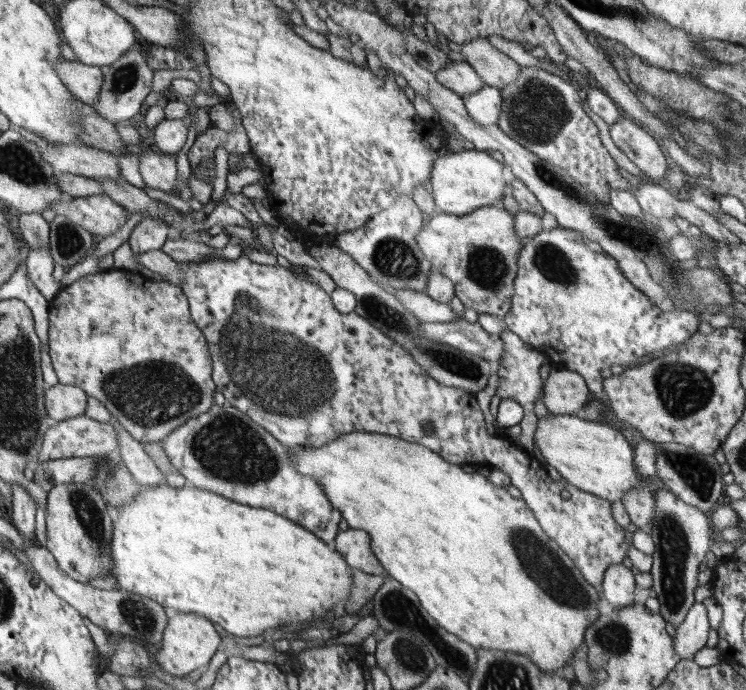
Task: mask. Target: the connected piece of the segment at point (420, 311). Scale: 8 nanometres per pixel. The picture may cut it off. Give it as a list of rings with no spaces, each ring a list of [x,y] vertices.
[[[395,290],[391,294],[401,306],[405,306],[409,312],[415,314],[419,324],[445,324],[445,322],[457,322],[459,318],[451,312],[449,304],[439,304],[431,300],[427,294],[411,292],[411,290]]]

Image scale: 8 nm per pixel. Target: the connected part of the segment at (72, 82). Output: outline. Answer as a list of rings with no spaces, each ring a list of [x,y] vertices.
[[[59,60],[55,64],[55,70],[61,78],[61,82],[69,88],[69,92],[81,102],[81,104],[93,104],[99,98],[101,86],[103,86],[103,68],[99,66],[87,66],[79,62]]]

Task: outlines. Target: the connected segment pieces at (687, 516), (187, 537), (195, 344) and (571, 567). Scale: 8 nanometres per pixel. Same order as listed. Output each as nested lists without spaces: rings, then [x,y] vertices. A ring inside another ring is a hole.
[[[655,488],[653,490],[653,506],[655,506],[655,518],[651,524],[647,524],[647,534],[651,536],[655,544],[655,552],[651,554],[653,558],[653,584],[651,590],[655,590],[657,600],[659,600],[659,612],[661,618],[673,626],[681,624],[689,610],[693,608],[693,590],[697,588],[697,572],[699,564],[709,552],[711,540],[709,540],[709,528],[711,520],[707,514],[701,514],[697,508],[691,508],[683,504],[673,492],[665,488]]]
[[[167,484],[157,488],[141,486],[129,506],[117,508],[111,548],[111,576],[121,590],[151,598],[165,608],[171,606],[179,610],[179,614],[201,614],[211,622],[217,622],[225,632],[241,638],[277,632],[275,628],[287,622],[309,622],[325,616],[329,610],[343,614],[355,584],[353,568],[345,562],[341,552],[333,550],[331,544],[325,544],[313,532],[273,510],[237,504],[189,484],[183,488],[171,488]]]
[[[109,270],[109,272],[97,272],[97,274],[89,274],[83,276],[79,280],[75,280],[73,284],[61,288],[57,292],[57,296],[53,300],[49,300],[49,358],[51,358],[51,366],[55,376],[59,378],[59,384],[63,386],[77,386],[81,390],[85,390],[87,396],[97,398],[109,412],[111,418],[115,420],[115,424],[119,424],[125,432],[129,432],[137,442],[145,444],[145,442],[163,442],[173,430],[177,430],[179,426],[183,426],[187,420],[197,418],[199,414],[205,414],[213,408],[213,392],[217,390],[215,382],[213,382],[213,360],[211,354],[207,354],[207,346],[203,338],[203,330],[193,322],[193,318],[189,318],[187,310],[187,298],[185,292],[177,286],[171,286],[167,282],[155,282],[149,280],[145,276],[141,276],[139,272],[127,272],[127,270]]]
[[[349,432],[349,434],[343,434],[337,440],[325,444],[325,446],[319,446],[319,448],[311,448],[311,446],[289,448],[289,456],[293,460],[293,466],[297,466],[299,474],[311,476],[321,484],[321,488],[327,494],[325,498],[329,498],[333,508],[337,508],[343,514],[343,520],[349,526],[349,530],[365,530],[367,534],[371,534],[371,548],[377,556],[377,562],[381,562],[381,566],[385,568],[389,578],[397,580],[407,590],[411,590],[419,598],[421,606],[429,612],[429,616],[445,632],[467,642],[471,648],[483,646],[485,650],[505,650],[505,652],[523,654],[543,672],[557,672],[565,664],[571,666],[573,650],[587,646],[585,644],[585,630],[601,616],[595,606],[599,600],[595,586],[591,586],[583,578],[579,568],[575,568],[575,562],[557,546],[557,542],[551,540],[541,530],[533,510],[529,510],[523,500],[511,498],[505,488],[493,486],[485,476],[479,476],[477,472],[473,472],[473,474],[463,472],[461,466],[455,466],[455,464],[443,460],[439,454],[427,450],[425,446],[419,446],[419,444],[413,444],[413,442],[407,442],[401,438],[393,438],[387,434],[377,434],[377,432]]]

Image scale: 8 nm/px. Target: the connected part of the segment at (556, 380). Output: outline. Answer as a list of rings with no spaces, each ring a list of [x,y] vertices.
[[[549,368],[549,378],[543,384],[541,402],[551,414],[569,414],[577,416],[585,408],[585,402],[591,400],[591,392],[583,378],[569,370]]]

